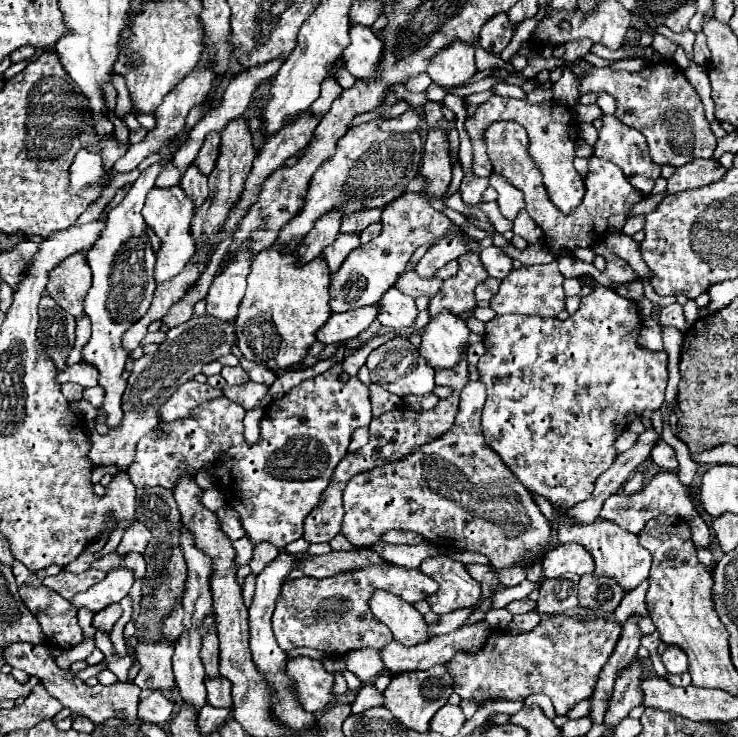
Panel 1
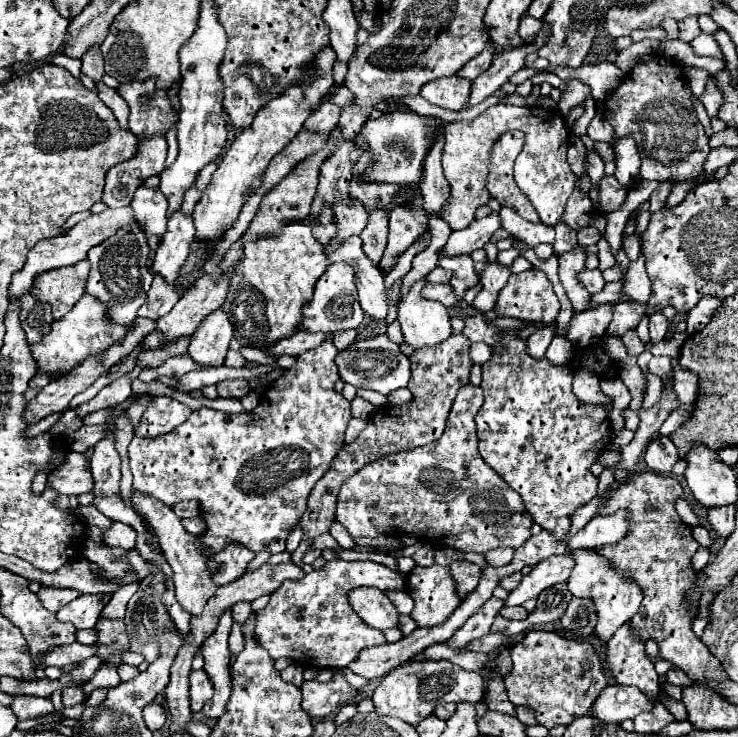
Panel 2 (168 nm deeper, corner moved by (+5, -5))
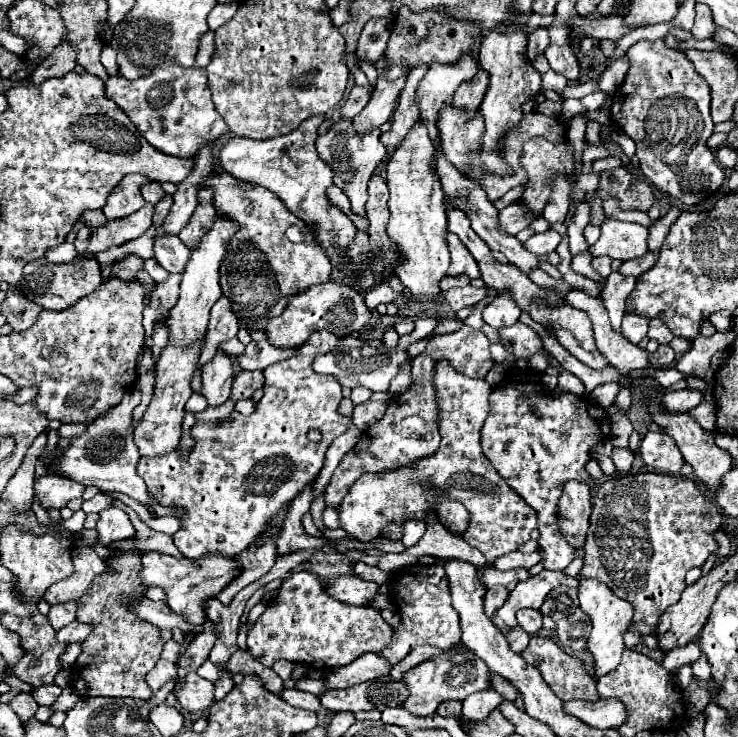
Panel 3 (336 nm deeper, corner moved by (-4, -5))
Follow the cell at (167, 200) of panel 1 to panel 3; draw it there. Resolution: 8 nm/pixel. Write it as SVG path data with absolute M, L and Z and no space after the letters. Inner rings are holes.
M152 181L152 183L148 183L148 185L142 187L142 197L144 197L144 201L150 203L150 205L156 205L158 201L162 201L164 195L166 195L164 189L162 189L160 183L156 183L156 181Z

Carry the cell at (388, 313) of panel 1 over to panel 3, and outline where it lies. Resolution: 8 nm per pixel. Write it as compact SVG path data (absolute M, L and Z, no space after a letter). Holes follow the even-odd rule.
M312 115L306 121L302 121L300 127L296 127L292 133L264 141L232 137L220 151L220 165L234 177L246 177L270 189L272 193L278 193L284 205L296 217L308 223L308 227L316 235L316 243L326 251L332 267L342 275L344 283L350 285L358 281L354 273L354 259L348 255L348 247L354 241L358 229L348 219L348 215L328 199L326 193L328 187L334 185L332 167L326 161L320 161L320 155L316 153L318 127L324 119L326 115Z

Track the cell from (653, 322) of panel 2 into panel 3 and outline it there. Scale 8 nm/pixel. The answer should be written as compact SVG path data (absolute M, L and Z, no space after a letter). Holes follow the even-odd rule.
M652 319L652 321L650 321L650 329L648 329L648 337L650 337L650 339L656 339L658 343L668 345L674 335L672 335L672 331L668 331L668 327L664 325L664 321Z

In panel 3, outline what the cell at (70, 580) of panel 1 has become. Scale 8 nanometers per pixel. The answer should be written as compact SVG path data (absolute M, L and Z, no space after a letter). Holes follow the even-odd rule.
M66 601L66 603L50 605L48 619L50 619L52 627L54 629L62 629L64 625L72 623L76 619L76 609L78 609L78 603L76 601Z

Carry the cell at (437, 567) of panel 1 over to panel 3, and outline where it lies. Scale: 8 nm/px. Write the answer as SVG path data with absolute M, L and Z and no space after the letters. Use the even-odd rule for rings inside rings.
M410 565L400 571L394 571L390 577L390 587L392 587L392 599L398 605L402 623L394 631L392 645L388 645L388 649L382 649L388 661L398 663L410 653L410 649L420 645L450 649L454 643L460 643L460 625L458 625L456 611L450 603L448 577L442 565Z

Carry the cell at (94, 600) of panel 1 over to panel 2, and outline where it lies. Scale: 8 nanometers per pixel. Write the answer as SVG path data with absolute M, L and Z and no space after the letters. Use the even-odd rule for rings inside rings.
M81 595L75 601L67 603L63 609L57 611L57 619L63 623L75 625L75 629L93 629L101 609L107 605L109 597L99 595Z

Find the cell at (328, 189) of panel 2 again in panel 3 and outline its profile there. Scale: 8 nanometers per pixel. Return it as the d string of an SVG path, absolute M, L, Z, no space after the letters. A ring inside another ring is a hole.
M406 79L396 81L396 85L384 85L384 81L378 81L372 93L372 99L368 105L352 119L352 125L358 135L364 135L372 129L380 129L394 113L396 99L404 87Z

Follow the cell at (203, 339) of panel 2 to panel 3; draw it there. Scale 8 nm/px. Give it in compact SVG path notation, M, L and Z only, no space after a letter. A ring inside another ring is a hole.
M216 349L212 361L202 365L202 395L208 399L208 405L220 405L228 401L230 387L234 381L234 361L224 349Z

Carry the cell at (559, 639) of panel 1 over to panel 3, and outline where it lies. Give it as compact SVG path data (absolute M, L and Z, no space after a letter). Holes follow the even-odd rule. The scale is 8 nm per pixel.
M534 635L530 639L530 645L522 651L522 657L526 659L528 665L536 667L542 673L542 679L548 683L548 687L562 699L562 701L572 701L572 699L584 699L584 701L598 701L598 689L596 689L596 679L586 671L580 659L564 653L552 639Z

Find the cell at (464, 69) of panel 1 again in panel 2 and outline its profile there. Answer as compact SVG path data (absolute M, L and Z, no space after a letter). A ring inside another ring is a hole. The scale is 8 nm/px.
M457 75L431 81L421 89L421 97L425 97L429 103L451 111L465 109L469 93L471 93L471 83Z

